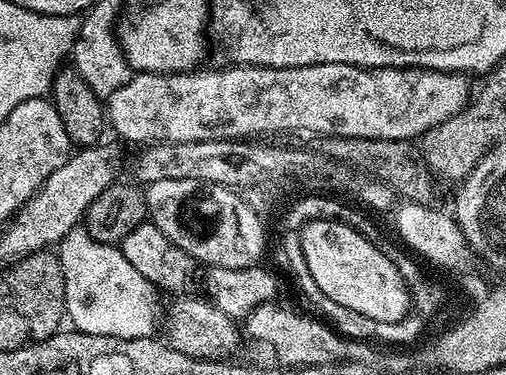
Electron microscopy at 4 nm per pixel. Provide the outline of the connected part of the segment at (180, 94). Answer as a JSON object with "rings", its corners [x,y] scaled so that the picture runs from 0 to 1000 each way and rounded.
{"rings":[[[638,168],[636,173],[619,176],[583,176],[581,184],[542,184],[522,181],[514,173],[470,173],[466,179],[451,179],[453,184],[413,184],[407,195],[399,189],[375,189],[372,195],[271,195],[263,200],[257,216],[243,232],[235,232],[231,243],[211,261],[211,323],[223,344],[247,376],[287,376],[279,381],[316,381],[322,376],[352,376],[354,381],[370,381],[372,376],[472,376],[478,371],[498,368],[500,355],[536,355],[536,360],[549,360],[555,355],[571,352],[577,344],[589,344],[599,352],[626,352],[644,355],[646,363],[682,363],[682,365],[715,365],[717,371],[741,373],[796,373],[814,379],[818,371],[830,368],[852,339],[860,339],[868,328],[875,328],[883,317],[891,317],[903,301],[909,301],[921,280],[929,277],[931,248],[927,259],[927,216],[929,208],[915,192],[872,192],[868,187],[838,184],[834,179],[814,181],[713,181],[702,173],[688,173],[686,168]]]}

